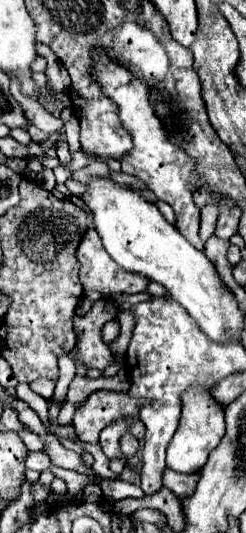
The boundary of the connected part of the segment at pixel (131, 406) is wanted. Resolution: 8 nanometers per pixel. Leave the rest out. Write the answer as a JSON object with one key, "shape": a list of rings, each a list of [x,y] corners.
{"shape":[[[97,390],[93,392],[85,404],[75,412],[73,426],[79,434],[81,442],[97,444],[99,432],[109,424],[117,422],[119,418],[131,420],[129,432],[139,436],[145,432],[145,424],[139,418],[139,400],[125,394],[125,392],[111,392],[111,390]]]}

